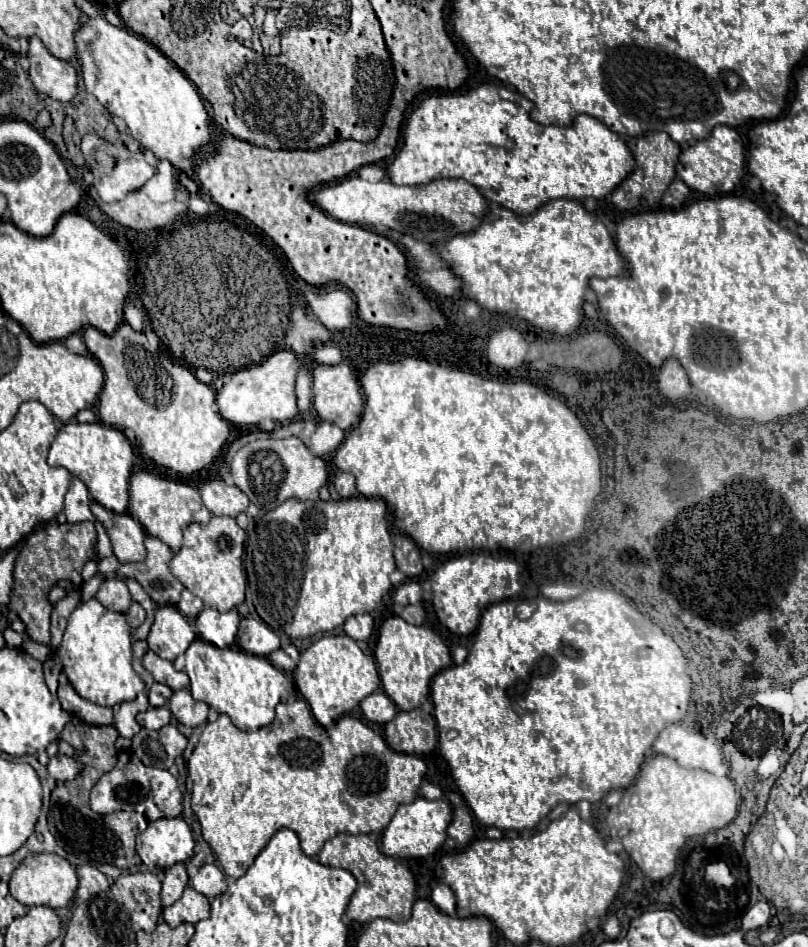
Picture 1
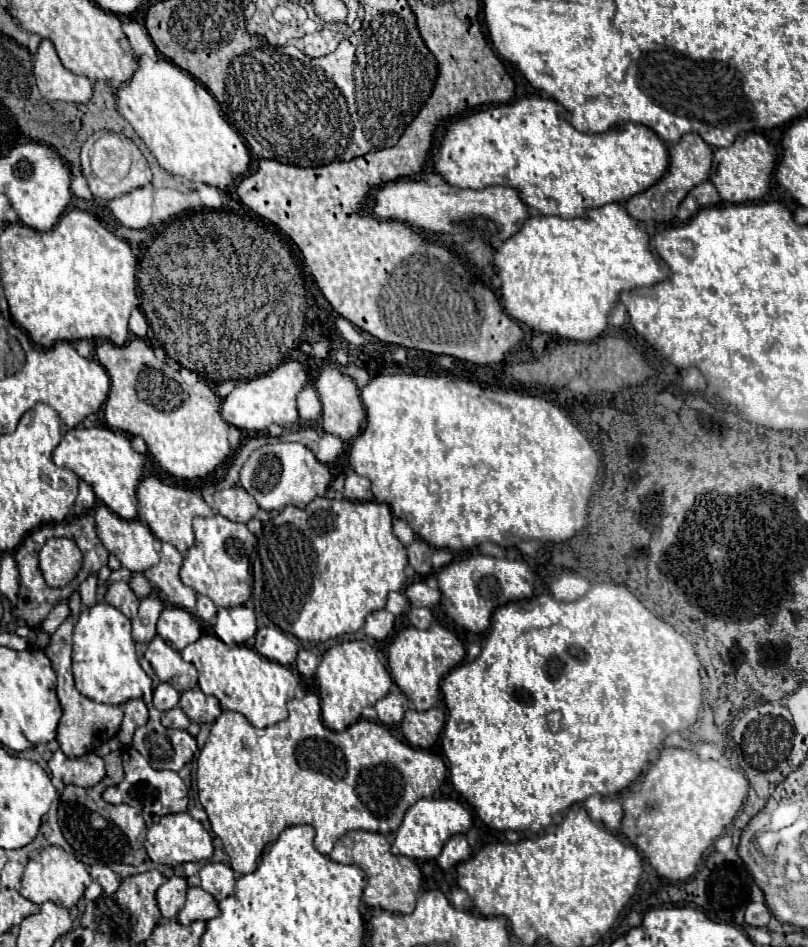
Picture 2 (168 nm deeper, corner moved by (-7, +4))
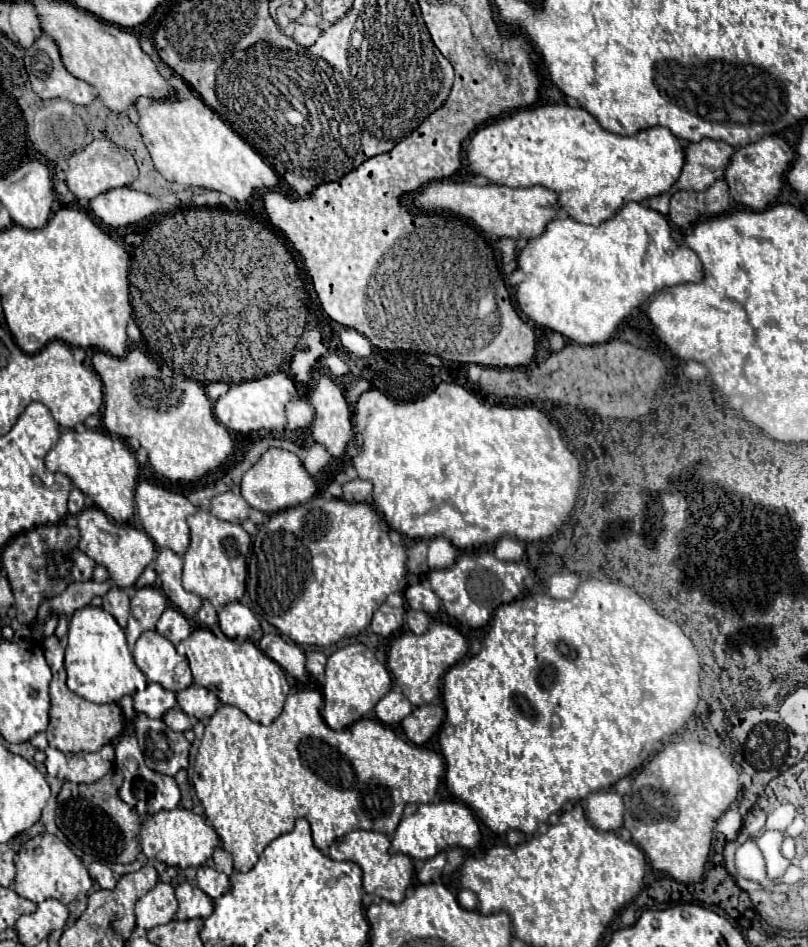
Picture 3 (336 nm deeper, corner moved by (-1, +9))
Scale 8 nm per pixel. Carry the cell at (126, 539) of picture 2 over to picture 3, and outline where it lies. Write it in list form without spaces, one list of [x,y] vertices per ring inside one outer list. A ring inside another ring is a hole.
[[[85,508],[79,514],[79,548],[99,566],[105,566],[111,582],[119,590],[133,588],[137,578],[143,574],[143,570],[155,560],[155,544],[153,540],[143,532],[133,526],[119,526],[113,520],[109,520],[99,508]]]

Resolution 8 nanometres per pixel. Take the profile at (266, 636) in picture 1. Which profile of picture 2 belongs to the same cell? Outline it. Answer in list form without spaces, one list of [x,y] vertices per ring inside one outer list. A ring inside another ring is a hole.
[[[261,627],[255,635],[255,651],[281,665],[293,665],[299,645],[277,627]]]

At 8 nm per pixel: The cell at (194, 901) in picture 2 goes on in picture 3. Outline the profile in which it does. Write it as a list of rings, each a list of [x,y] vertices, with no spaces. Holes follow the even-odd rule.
[[[183,882],[175,888],[175,896],[179,902],[177,920],[191,920],[191,918],[203,918],[205,920],[213,912],[213,900],[197,886]]]

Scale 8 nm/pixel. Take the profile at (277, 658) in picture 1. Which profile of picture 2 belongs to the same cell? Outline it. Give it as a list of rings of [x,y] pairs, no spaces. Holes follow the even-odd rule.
[[[301,649],[297,653],[297,659],[295,659],[295,669],[301,675],[305,675],[305,677],[313,677],[315,675],[315,669],[317,669],[317,663],[319,663],[319,659],[317,659],[315,653]]]

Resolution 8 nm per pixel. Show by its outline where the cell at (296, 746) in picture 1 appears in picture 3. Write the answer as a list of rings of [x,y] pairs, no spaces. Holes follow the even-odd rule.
[[[307,688],[289,694],[283,712],[269,726],[249,720],[237,706],[227,704],[219,704],[205,726],[205,736],[195,758],[193,786],[209,824],[219,834],[223,848],[233,856],[237,872],[249,872],[265,846],[277,836],[291,832],[299,816],[309,820],[315,846],[327,854],[337,838],[357,828],[393,834],[407,804],[425,804],[433,800],[445,774],[445,762],[437,752],[397,738],[391,728],[377,720],[363,718],[355,722],[351,730],[333,732],[325,724],[321,708],[323,694]]]

